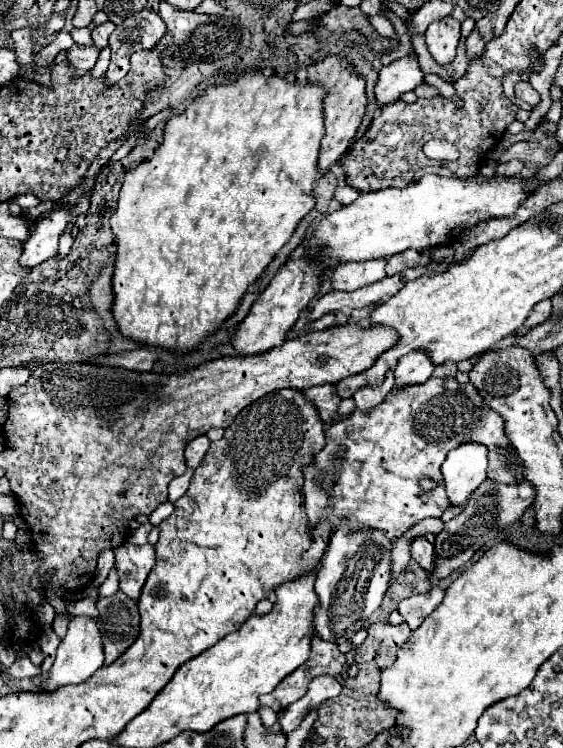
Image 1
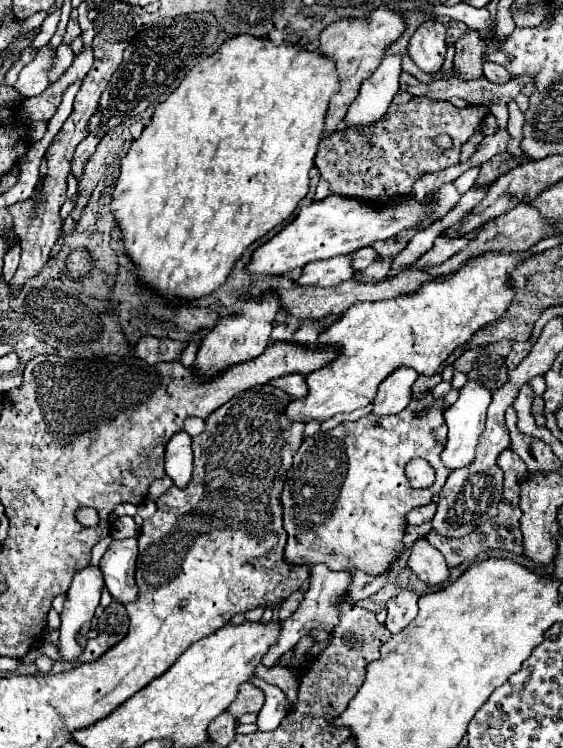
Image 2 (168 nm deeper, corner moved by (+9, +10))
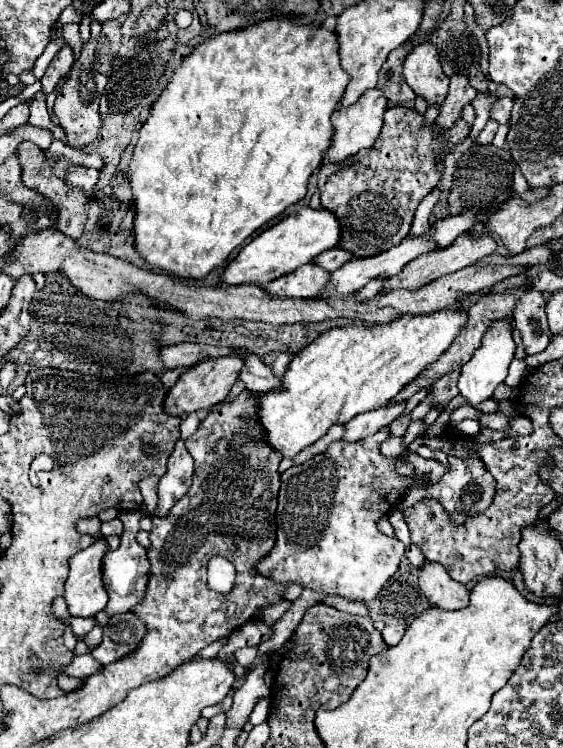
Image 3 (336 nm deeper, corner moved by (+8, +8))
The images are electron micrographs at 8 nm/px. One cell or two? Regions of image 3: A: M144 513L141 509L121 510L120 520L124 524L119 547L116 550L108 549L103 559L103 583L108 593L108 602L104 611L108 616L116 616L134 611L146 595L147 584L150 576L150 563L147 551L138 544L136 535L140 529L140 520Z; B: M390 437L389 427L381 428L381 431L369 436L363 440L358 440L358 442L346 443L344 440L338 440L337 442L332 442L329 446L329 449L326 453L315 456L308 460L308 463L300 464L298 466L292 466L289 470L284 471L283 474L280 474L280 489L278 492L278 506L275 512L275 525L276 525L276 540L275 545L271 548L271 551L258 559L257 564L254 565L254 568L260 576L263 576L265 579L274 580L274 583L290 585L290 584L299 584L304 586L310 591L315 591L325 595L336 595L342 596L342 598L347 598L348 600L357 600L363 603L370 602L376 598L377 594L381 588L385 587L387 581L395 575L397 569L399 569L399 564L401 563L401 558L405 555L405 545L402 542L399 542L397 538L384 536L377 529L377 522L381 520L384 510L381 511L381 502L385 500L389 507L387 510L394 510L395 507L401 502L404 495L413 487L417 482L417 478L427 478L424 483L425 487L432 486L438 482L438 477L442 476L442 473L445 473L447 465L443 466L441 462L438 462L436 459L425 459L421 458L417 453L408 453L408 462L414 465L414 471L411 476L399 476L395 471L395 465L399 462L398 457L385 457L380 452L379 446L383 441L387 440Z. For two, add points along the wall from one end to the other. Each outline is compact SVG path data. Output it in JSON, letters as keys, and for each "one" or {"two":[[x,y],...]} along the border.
{"A":"one","B":"one"}

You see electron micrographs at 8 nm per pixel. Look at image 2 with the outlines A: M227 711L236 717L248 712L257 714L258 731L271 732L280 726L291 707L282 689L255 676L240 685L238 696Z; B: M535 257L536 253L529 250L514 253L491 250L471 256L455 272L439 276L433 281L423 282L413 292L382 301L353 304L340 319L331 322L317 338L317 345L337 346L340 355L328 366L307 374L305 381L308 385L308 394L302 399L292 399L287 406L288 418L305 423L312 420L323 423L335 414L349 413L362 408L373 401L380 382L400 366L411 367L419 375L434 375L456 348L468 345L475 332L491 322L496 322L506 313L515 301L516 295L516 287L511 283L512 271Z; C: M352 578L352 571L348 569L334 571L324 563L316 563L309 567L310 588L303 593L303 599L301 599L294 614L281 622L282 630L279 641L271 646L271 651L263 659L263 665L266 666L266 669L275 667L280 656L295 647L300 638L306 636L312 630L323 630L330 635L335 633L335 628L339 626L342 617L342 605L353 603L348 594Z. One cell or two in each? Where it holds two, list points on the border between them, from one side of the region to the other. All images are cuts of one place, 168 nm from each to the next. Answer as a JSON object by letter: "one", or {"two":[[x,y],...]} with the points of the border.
{"A":{"two":[[249,680],[257,685],[264,695],[264,701],[257,714]]},"B":"one","C":"one"}

